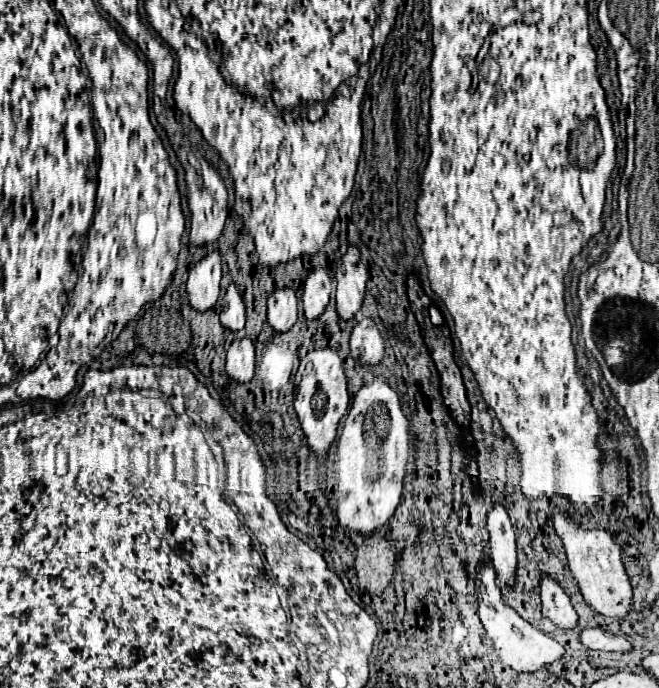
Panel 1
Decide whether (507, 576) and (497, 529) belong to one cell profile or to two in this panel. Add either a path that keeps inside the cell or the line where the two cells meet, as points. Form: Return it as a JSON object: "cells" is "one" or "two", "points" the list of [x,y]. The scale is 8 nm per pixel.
{"cells":"one","points":[[501,553]]}

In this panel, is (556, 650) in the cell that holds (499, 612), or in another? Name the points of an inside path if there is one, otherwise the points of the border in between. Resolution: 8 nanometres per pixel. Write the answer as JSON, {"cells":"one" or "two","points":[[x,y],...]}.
{"cells":"one","points":[[519,645]]}

